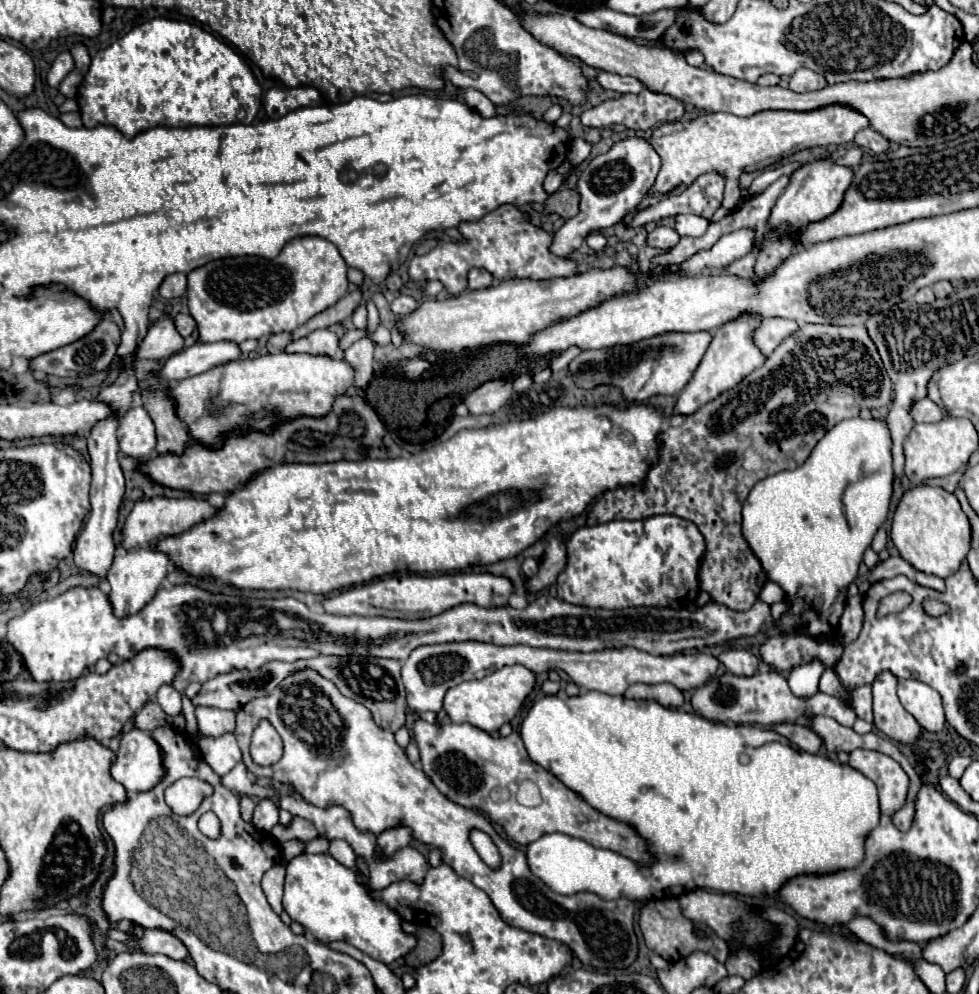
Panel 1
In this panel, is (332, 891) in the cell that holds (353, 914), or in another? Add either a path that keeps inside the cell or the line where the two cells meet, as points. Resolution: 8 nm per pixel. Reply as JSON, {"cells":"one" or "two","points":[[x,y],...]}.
{"cells":"one","points":[[346,905]]}

